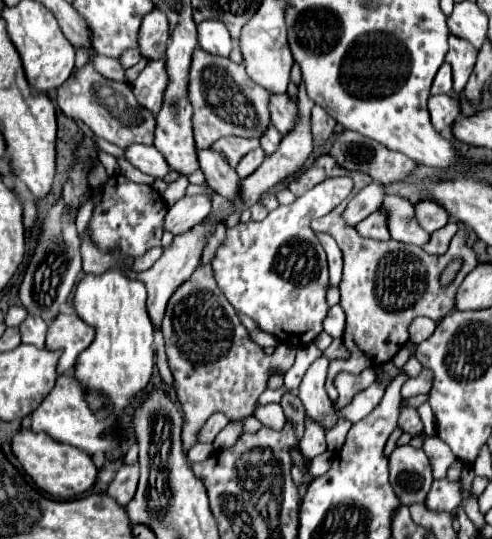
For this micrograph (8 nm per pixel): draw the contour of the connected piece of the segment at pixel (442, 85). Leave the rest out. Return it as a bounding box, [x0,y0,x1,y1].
[431,63,453,95]

